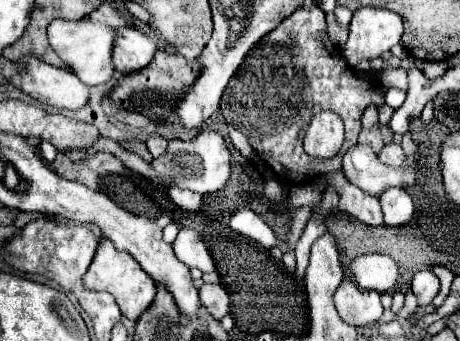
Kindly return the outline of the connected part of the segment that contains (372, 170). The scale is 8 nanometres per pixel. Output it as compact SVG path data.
M357 144L349 148L343 156L343 174L351 184L359 186L367 194L379 196L383 188L389 188L389 186L407 188L415 184L419 164L421 164L421 158L405 160L403 168L395 170L381 164L377 154L369 146Z

